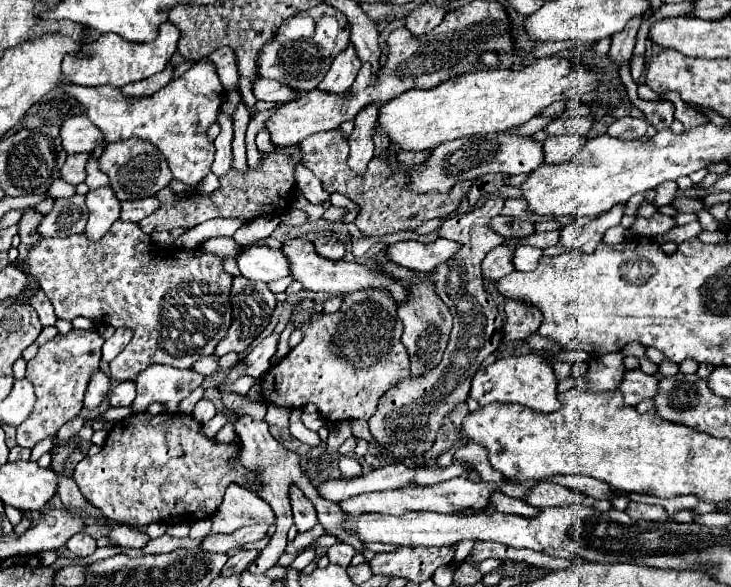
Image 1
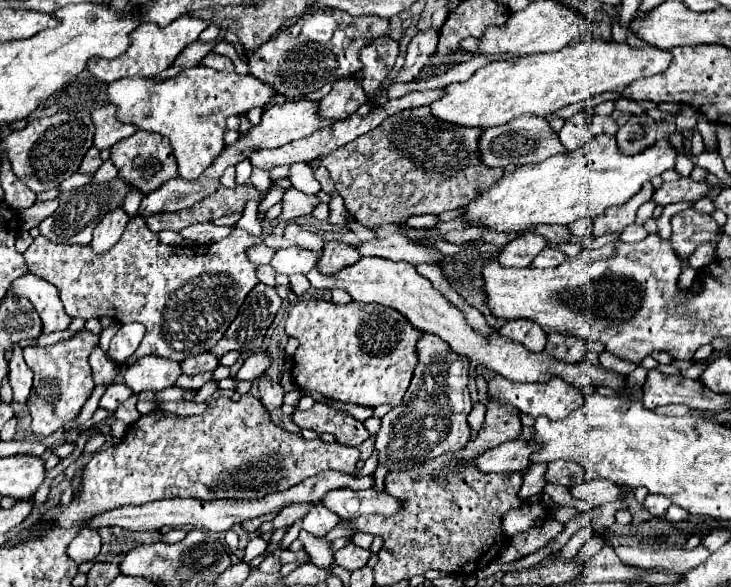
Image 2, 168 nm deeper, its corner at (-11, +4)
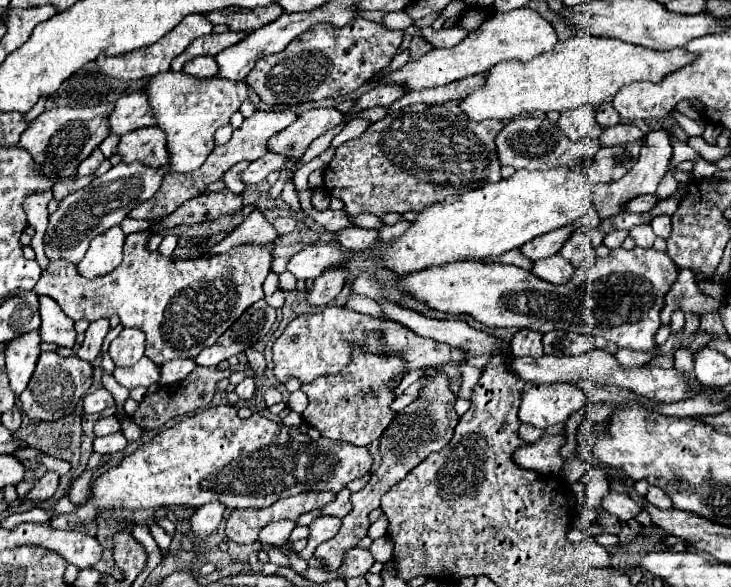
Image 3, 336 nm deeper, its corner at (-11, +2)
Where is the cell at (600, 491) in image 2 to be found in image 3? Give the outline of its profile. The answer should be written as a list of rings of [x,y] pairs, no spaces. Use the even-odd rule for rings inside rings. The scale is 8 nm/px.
[[[610,491],[602,499],[602,509],[616,515],[620,521],[630,521],[640,513],[640,505],[634,499],[630,499],[626,493],[616,493],[616,491]]]

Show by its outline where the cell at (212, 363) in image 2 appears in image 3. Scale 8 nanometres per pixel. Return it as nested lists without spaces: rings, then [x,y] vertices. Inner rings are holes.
[[[172,359],[160,365],[160,385],[170,385],[176,381],[182,381],[192,369],[194,369],[194,361],[192,359]]]

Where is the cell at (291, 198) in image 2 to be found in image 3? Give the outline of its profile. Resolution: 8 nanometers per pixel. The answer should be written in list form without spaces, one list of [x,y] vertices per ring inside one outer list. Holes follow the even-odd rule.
[[[150,233],[128,235],[120,267],[96,281],[80,277],[68,261],[50,261],[34,291],[52,297],[72,321],[118,315],[124,327],[138,327],[146,333],[144,355],[156,365],[170,359],[194,359],[204,347],[214,345],[250,305],[264,297],[262,283],[270,273],[272,259],[266,247],[238,245],[226,255],[174,263],[160,257],[158,251],[150,253],[146,249],[148,237]]]

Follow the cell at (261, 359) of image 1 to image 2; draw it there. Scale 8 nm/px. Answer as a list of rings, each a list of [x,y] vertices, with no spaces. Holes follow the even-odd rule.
[[[260,351],[260,353],[252,353],[242,369],[238,371],[238,379],[248,379],[248,381],[254,381],[258,379],[260,375],[264,375],[268,369],[272,367],[272,357],[270,357],[270,351]]]

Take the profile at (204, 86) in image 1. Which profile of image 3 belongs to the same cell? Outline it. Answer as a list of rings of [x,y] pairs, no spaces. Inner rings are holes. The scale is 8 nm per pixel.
[[[166,71],[148,81],[144,87],[150,105],[156,113],[158,127],[164,129],[168,137],[168,153],[172,157],[172,171],[194,171],[198,169],[210,151],[214,149],[214,131],[226,125],[232,113],[238,111],[240,103],[248,99],[248,87],[244,81],[220,81],[186,77],[184,73]]]

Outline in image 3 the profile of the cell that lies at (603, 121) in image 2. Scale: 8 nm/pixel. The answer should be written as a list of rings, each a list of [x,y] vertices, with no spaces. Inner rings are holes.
[[[620,123],[616,127],[604,129],[604,133],[600,135],[600,145],[612,147],[612,145],[624,145],[624,143],[634,143],[634,141],[642,141],[642,139],[644,139],[644,133],[636,125]]]

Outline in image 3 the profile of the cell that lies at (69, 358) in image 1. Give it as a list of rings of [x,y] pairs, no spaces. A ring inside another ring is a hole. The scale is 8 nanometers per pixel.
[[[54,351],[42,353],[36,365],[36,371],[20,395],[22,411],[32,417],[32,419],[60,419],[64,415],[74,413],[78,401],[88,393],[92,385],[92,367],[90,363],[78,359],[76,355],[72,357],[58,357]]]

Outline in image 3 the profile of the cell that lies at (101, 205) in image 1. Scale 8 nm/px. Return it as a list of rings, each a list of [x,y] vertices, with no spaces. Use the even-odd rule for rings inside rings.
[[[116,225],[100,235],[96,235],[84,255],[84,259],[76,265],[78,273],[86,279],[96,279],[112,273],[122,263],[124,251],[124,231]]]

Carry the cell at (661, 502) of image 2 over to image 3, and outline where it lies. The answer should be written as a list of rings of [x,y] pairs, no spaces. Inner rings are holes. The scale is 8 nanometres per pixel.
[[[650,487],[648,493],[646,493],[646,499],[648,499],[652,505],[660,507],[660,509],[670,509],[670,507],[672,507],[670,497],[668,497],[664,491],[660,491],[658,487]]]

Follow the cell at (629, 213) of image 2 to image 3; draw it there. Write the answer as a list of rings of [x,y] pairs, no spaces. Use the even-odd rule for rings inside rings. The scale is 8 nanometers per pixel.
[[[668,129],[650,131],[646,135],[646,139],[644,139],[642,149],[640,149],[638,163],[632,167],[632,171],[626,177],[622,177],[616,183],[610,183],[610,185],[606,185],[606,183],[596,183],[594,185],[594,189],[592,189],[594,205],[596,205],[596,209],[598,209],[602,219],[620,213],[624,201],[628,201],[632,197],[638,197],[638,195],[644,195],[644,193],[652,193],[654,195],[654,191],[656,191],[658,183],[662,181],[662,177],[672,169],[672,163],[670,163],[672,161],[672,145],[670,145],[670,137],[668,135],[670,135]]]

